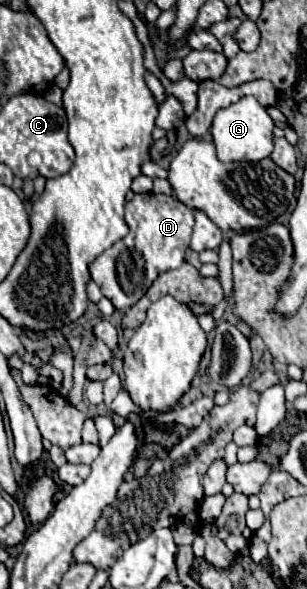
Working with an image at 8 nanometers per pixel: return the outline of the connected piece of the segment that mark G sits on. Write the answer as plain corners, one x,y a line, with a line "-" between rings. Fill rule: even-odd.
243,96
239,102
221,108
215,114
211,134
213,134
213,144
217,148
217,158
221,162
257,162
267,158
273,152
273,120
267,114
267,110
253,98
253,96

